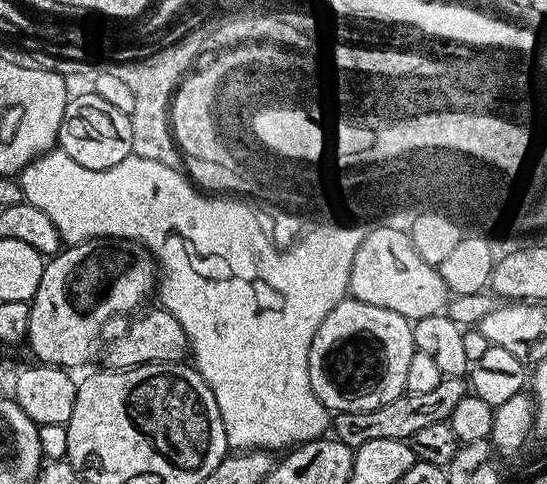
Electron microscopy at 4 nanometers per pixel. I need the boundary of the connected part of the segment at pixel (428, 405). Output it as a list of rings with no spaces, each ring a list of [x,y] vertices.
[[[442,377],[441,383],[431,392],[406,392],[391,400],[391,404],[383,404],[374,410],[334,413],[331,420],[341,422],[343,434],[339,435],[339,432],[331,434],[343,444],[354,448],[367,444],[367,440],[407,440],[415,436],[415,432],[428,428],[430,424],[447,422],[451,412],[455,412],[455,406],[459,404],[459,400],[465,398],[466,393],[467,382],[464,377]]]

